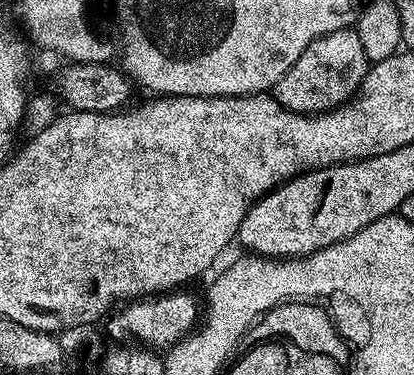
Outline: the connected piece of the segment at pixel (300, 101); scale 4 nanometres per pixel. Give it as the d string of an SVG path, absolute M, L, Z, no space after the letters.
M345 26L340 31L325 33L305 45L305 53L301 53L301 57L293 61L289 73L277 81L273 97L290 111L302 115L320 115L322 111L343 106L354 96L363 84L368 66L369 60L365 57L358 30Z

